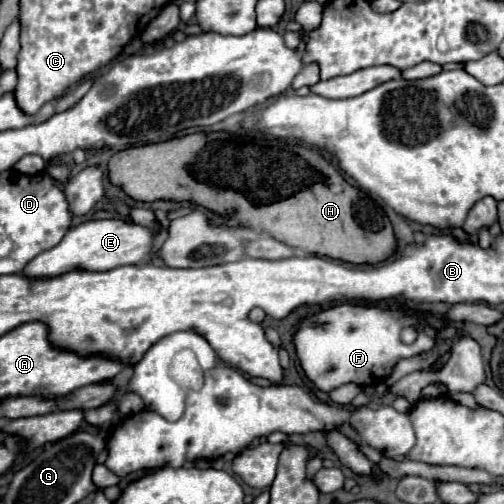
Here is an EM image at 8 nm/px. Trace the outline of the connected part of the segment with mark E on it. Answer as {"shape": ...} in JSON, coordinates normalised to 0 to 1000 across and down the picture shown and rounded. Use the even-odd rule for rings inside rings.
{"shape":[[[204,433],[204,437],[177,437],[157,448],[145,448],[125,480],[105,488],[101,496],[89,496],[73,512],[65,512],[46,544],[58,552],[89,552],[89,548],[117,548],[149,532],[165,536],[220,536],[228,528],[264,524],[280,528],[304,516],[304,508],[315,508],[315,496],[304,496],[304,472],[308,456],[292,456],[292,448],[236,437],[236,433]]]}

